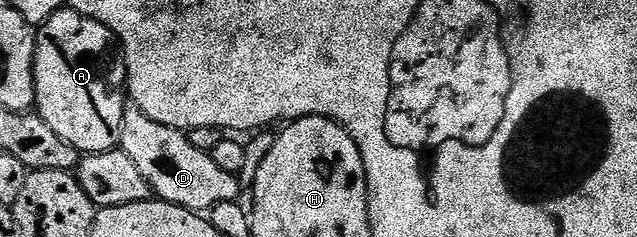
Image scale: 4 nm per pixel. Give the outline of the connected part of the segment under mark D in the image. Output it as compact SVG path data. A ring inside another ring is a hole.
M127 105L123 108L119 147L133 160L133 165L141 169L141 177L149 181L152 192L162 202L207 213L212 207L234 203L240 198L241 188L236 176L220 169L210 153L197 149L197 145L190 143L184 132L161 125L153 121L153 117L145 117L137 106Z

